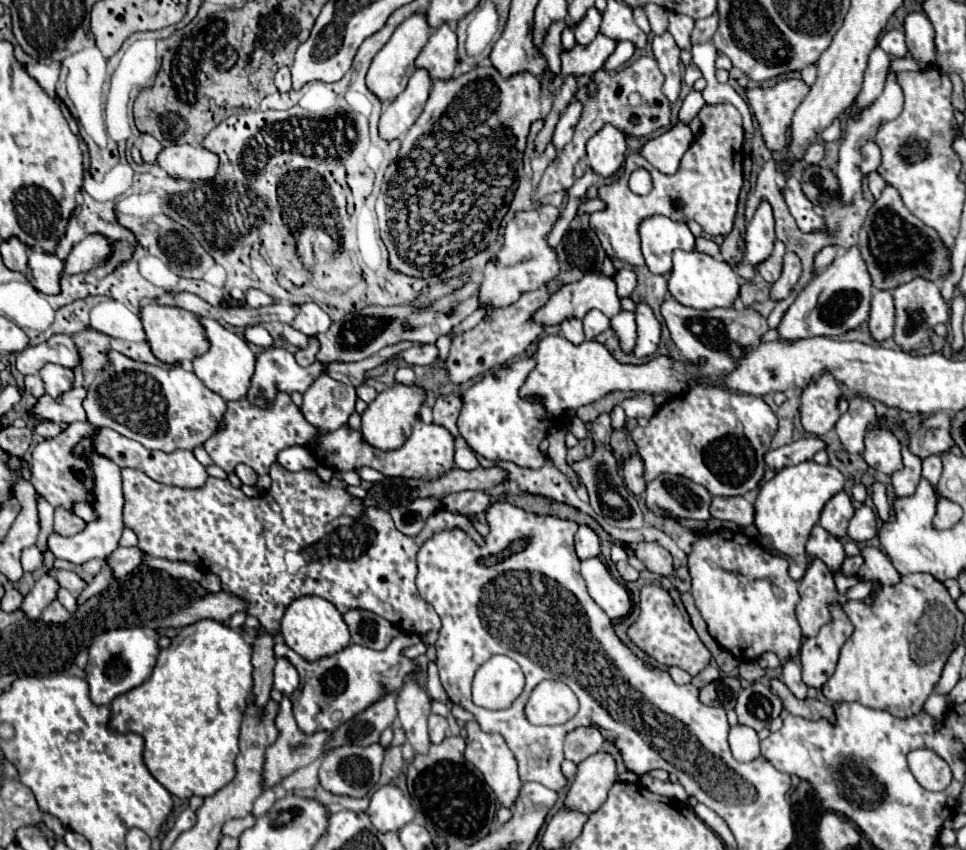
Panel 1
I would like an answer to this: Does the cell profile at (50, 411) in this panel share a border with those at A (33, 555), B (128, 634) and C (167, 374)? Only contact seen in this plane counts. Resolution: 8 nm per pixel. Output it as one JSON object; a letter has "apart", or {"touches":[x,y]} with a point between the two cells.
{"A":"apart","B":"apart","C":{"touches":[82,404]}}

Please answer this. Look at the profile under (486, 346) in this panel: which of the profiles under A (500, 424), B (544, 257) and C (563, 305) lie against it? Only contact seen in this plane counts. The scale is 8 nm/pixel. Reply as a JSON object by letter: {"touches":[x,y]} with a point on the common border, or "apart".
{"A":{"touches":[504,364]},"B":{"touches":[517,299]},"C":{"touches":[539,309]}}

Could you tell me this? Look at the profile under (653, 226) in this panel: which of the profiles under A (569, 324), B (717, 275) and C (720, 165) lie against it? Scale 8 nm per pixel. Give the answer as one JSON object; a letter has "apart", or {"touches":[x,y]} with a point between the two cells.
{"A":"apart","B":{"touches":[672,254]},"C":{"touches":[650,216]}}

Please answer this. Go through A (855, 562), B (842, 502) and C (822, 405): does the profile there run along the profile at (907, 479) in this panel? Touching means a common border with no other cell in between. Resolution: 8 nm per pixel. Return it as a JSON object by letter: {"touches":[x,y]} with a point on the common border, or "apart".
{"A":"apart","B":"apart","C":"apart"}

